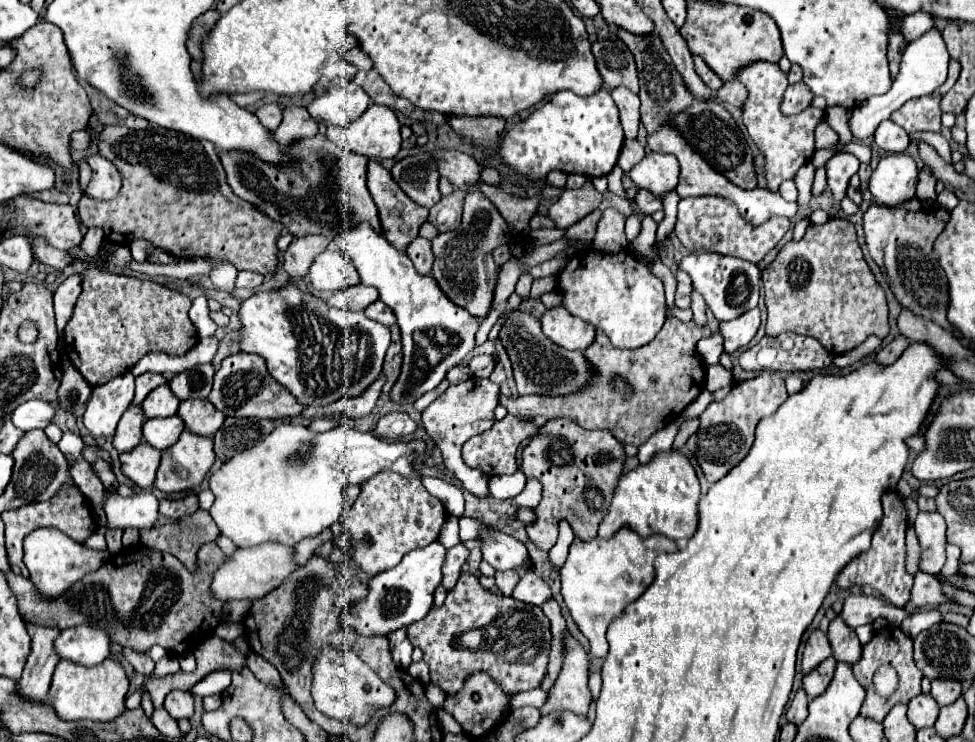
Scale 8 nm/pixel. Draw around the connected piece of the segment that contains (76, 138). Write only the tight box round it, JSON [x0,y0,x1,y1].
[69,132,91,152]

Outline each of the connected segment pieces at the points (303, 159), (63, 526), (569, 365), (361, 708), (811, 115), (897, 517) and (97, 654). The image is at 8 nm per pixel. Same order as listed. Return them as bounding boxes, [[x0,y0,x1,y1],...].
[[219,134,381,236],[1,486,97,578],[499,310,591,394],[311,648,395,726],[739,64,825,188],[837,490,913,608],[55,626,111,666]]

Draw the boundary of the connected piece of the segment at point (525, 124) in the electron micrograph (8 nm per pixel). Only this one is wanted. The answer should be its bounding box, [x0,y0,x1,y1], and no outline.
[501,88,623,182]

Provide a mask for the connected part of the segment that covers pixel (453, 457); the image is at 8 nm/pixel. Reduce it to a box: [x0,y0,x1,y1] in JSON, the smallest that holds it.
[423,378,499,498]

